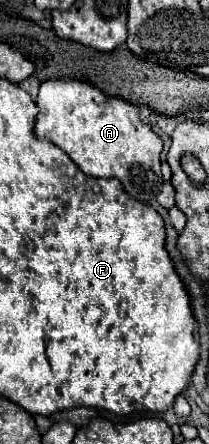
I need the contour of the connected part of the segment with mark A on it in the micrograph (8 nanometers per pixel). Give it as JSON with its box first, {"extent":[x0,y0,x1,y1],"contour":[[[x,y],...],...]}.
{"extent":[36,80,162,202],"contour":[[[46,80],[40,84],[40,92],[36,98],[38,104],[38,118],[36,118],[36,136],[46,138],[60,146],[72,162],[86,172],[86,176],[94,178],[118,178],[128,194],[136,200],[150,202],[162,188],[162,172],[160,172],[160,154],[162,154],[162,140],[152,130],[148,122],[142,122],[140,108],[116,98],[108,96],[96,86],[82,82],[82,80]]]}

